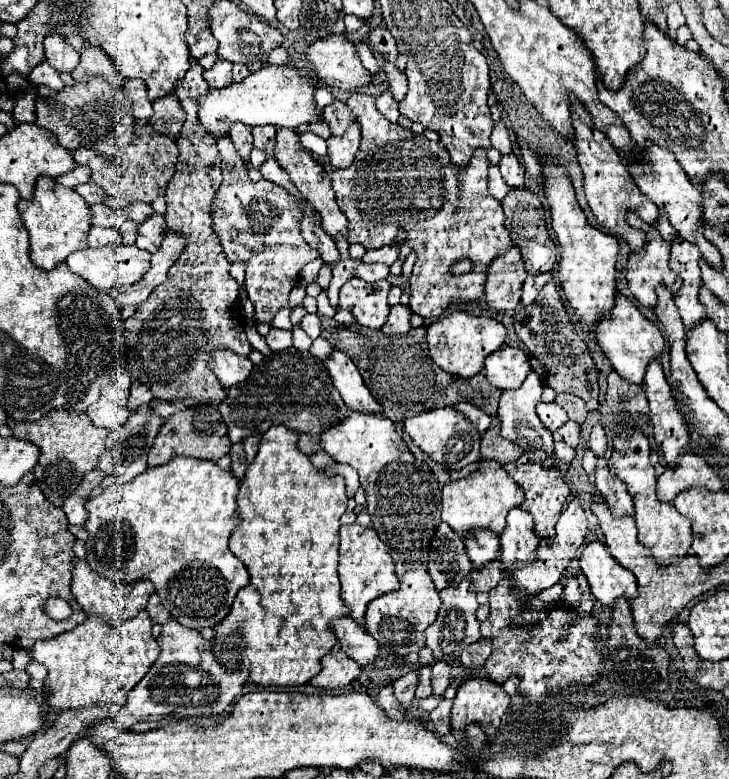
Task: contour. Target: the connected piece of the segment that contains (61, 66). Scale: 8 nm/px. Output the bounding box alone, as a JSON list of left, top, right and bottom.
[45,30,79,72]

